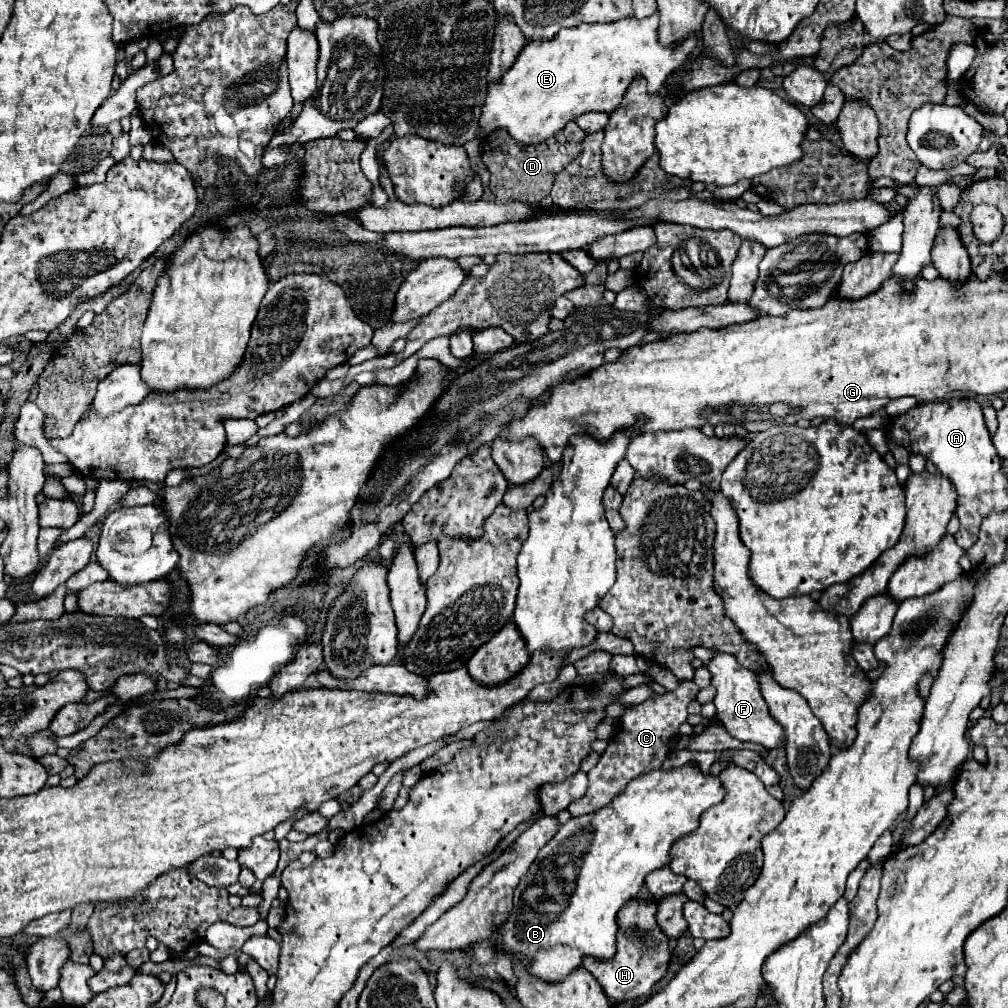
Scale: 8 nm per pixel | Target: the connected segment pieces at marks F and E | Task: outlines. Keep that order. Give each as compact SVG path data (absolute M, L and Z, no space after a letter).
M716 652L716 656L708 664L708 670L712 672L712 686L716 688L716 698L714 698L716 714L730 736L734 736L738 740L748 740L748 742L760 744L766 750L774 750L780 744L784 744L786 732L770 716L768 706L760 694L760 686L756 684L756 674L752 670L738 664L734 656L728 656L722 652Z
M658 14L642 20L622 18L610 24L580 24L576 28L560 30L558 38L554 40L532 40L524 46L516 64L504 74L504 78L498 84L490 84L484 114L480 116L480 128L486 134L498 128L508 128L512 138L522 144L544 142L546 138L560 132L566 122L584 112L614 112L636 76L644 76L648 80L650 94L660 92L666 78L688 60L696 44L696 36L688 36L682 44L676 44L672 48L662 46L658 42Z

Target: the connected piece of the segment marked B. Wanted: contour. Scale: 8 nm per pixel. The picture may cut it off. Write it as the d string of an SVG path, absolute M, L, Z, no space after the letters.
M690 760L670 770L650 770L634 778L628 788L624 788L608 806L578 818L570 818L538 852L536 860L514 892L514 910L510 920L506 920L506 924L500 928L506 954L532 962L528 964L528 970L548 982L564 980L582 964L584 956L612 958L616 952L618 910L624 906L624 902L638 894L638 890L644 886L646 874L670 864L672 844L680 836L696 830L700 814L712 804L722 802L724 794L726 788L722 786L720 778L704 774L700 764Z

